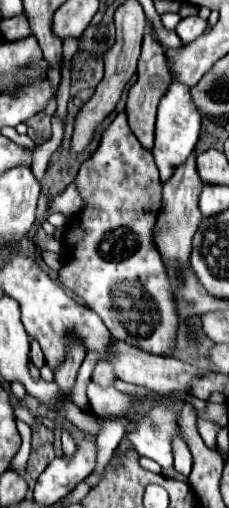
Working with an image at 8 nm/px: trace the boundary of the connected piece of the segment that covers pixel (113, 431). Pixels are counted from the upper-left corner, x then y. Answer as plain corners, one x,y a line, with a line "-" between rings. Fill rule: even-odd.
99,416
99,424
101,424
101,432
97,436
97,464
93,474
101,474
103,468
107,466
107,462
113,456
113,450
117,448
119,440
125,436
125,426
129,424
129,418
103,418

